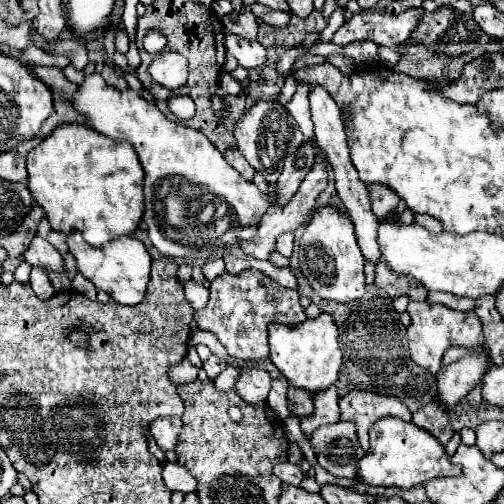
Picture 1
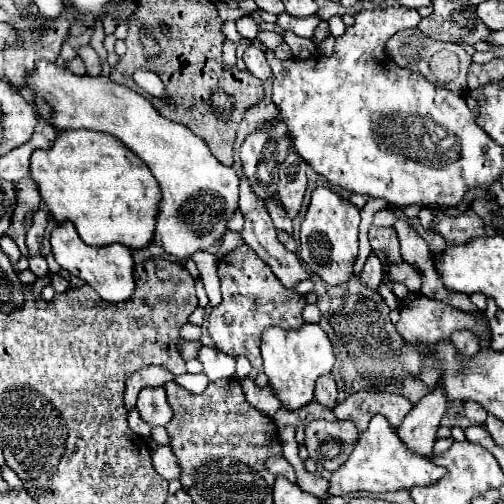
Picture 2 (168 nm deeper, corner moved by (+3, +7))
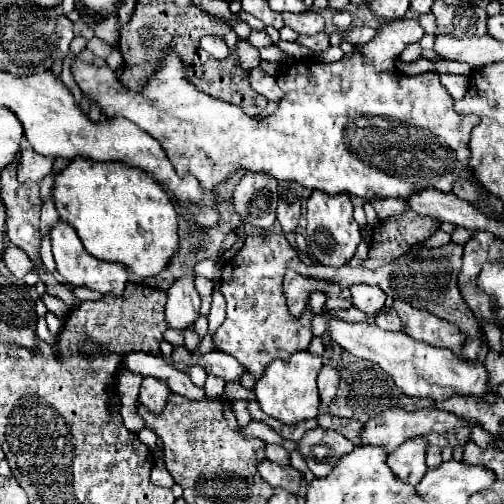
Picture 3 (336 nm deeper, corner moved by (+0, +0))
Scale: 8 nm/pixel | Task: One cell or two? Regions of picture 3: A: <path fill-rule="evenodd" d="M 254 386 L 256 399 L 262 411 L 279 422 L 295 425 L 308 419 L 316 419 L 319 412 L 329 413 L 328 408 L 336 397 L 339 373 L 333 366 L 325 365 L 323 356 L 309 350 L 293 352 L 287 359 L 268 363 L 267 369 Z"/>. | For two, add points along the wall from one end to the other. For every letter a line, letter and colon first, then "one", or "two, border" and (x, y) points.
A: two, border (324, 364), (316, 376), (319, 411)

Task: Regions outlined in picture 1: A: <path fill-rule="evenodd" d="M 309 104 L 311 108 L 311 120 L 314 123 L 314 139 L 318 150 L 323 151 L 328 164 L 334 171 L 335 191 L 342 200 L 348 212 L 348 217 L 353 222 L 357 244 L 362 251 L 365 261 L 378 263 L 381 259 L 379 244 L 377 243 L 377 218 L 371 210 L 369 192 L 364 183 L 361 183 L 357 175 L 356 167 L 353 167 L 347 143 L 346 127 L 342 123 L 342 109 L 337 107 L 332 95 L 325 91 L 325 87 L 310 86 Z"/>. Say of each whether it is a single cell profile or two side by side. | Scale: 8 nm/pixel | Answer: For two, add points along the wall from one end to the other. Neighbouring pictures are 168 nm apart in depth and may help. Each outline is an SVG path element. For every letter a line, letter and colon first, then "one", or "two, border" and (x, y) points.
A: one

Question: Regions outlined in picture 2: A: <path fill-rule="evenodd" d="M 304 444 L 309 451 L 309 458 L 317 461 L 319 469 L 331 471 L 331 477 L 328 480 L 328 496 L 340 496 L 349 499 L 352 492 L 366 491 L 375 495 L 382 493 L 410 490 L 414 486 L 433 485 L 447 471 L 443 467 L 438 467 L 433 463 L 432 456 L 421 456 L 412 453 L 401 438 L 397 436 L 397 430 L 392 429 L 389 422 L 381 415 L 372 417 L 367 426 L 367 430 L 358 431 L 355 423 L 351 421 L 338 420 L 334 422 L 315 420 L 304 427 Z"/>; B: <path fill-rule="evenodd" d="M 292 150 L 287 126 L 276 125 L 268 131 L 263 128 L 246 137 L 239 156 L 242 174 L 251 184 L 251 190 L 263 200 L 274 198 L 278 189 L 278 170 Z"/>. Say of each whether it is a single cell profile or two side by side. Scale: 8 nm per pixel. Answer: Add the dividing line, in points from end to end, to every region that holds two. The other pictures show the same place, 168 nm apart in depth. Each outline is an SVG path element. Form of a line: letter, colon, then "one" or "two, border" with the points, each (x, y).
A: two, border (360, 432), (348, 457), (331, 472)
B: one

